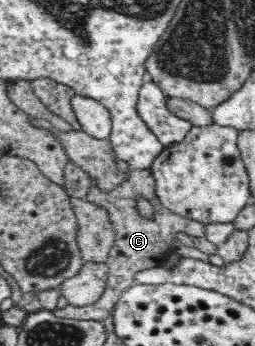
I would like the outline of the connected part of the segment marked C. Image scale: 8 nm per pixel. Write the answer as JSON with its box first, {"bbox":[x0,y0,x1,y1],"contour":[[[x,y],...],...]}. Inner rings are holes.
{"bbox":[54,169,204,321],"contour":[[[136,169],[132,174],[132,183],[129,187],[129,198],[133,198],[133,193],[142,194],[154,206],[154,219],[147,220],[141,217],[135,210],[135,202],[123,202],[123,194],[121,192],[101,192],[92,184],[87,200],[95,206],[100,206],[107,211],[108,219],[112,224],[115,233],[113,246],[106,258],[107,266],[109,266],[109,274],[107,287],[101,299],[93,304],[76,307],[67,305],[61,309],[55,309],[54,314],[59,318],[77,319],[82,321],[103,321],[113,310],[114,305],[121,297],[121,294],[133,286],[134,276],[141,270],[150,269],[161,266],[167,256],[172,252],[171,238],[177,232],[185,232],[190,237],[203,237],[204,224],[183,216],[179,216],[170,210],[167,210],[156,196],[155,181],[150,169]]]}

